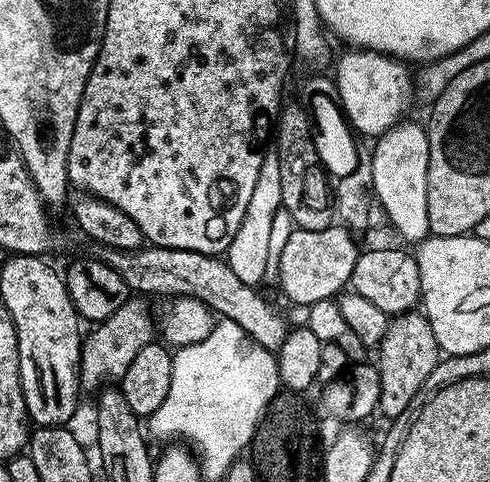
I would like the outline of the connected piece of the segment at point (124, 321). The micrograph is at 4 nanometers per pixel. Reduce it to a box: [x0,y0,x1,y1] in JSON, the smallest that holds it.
[79,299,155,390]

